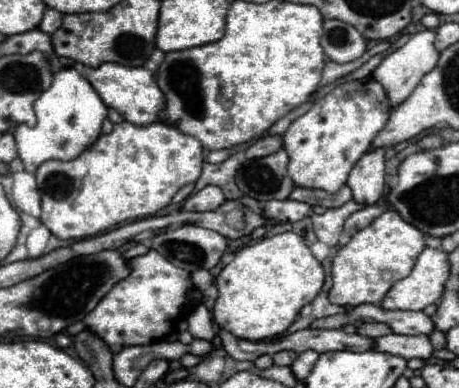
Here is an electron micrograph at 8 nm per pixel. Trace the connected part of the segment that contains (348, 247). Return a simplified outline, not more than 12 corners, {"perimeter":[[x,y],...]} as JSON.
{"perimeter":[[393,209],[333,258],[331,304],[379,304],[421,250]]}

